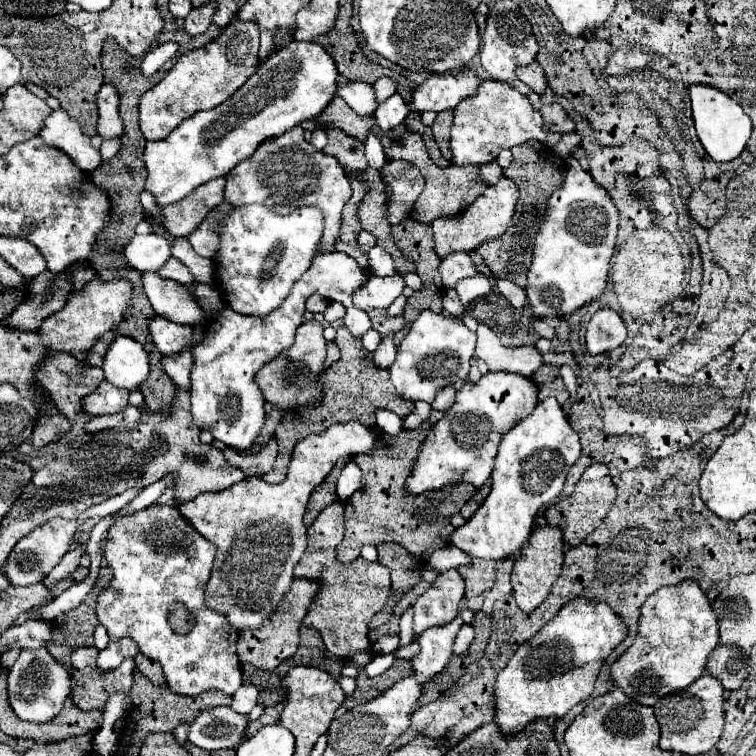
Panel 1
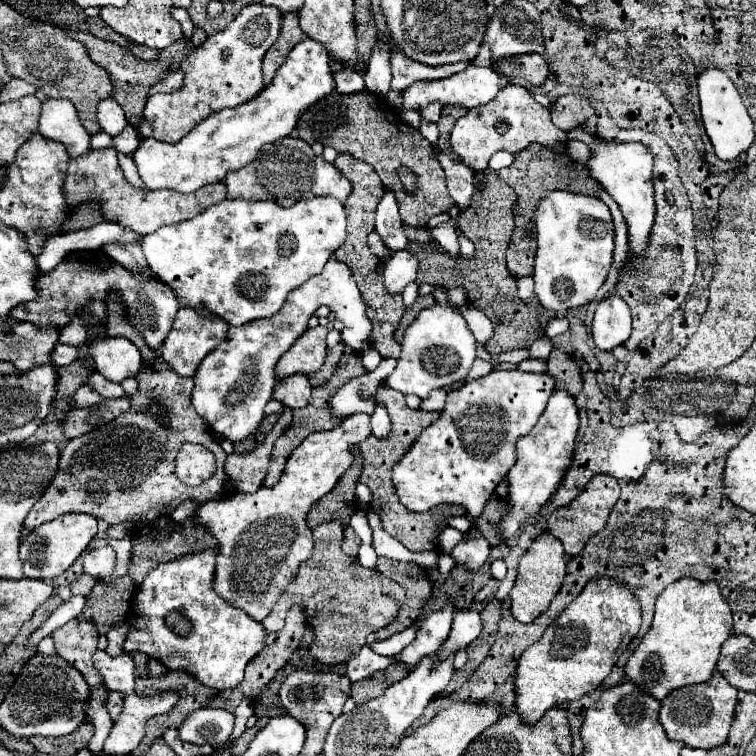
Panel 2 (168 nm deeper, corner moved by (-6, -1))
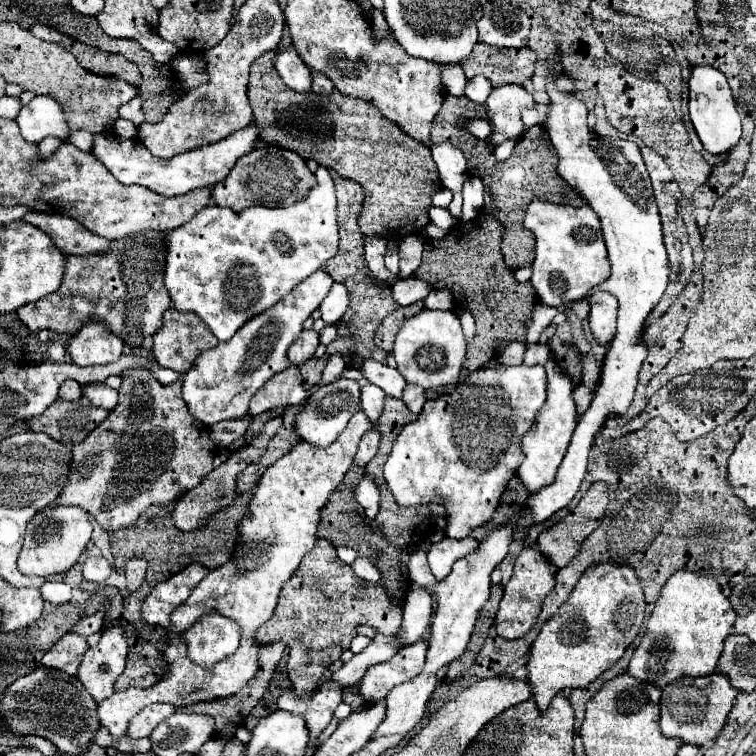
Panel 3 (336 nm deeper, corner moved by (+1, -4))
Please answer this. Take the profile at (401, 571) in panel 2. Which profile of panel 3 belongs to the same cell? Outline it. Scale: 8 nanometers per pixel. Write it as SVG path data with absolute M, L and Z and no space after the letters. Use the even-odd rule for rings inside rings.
M353 465L353 467L345 473L345 477L343 477L343 481L339 483L337 491L333 491L333 495L331 495L329 501L327 501L327 505L321 509L317 535L319 535L319 537L325 537L325 539L329 537L335 547L341 547L341 545L343 545L343 547L355 549L355 551L359 553L359 557L369 559L369 561L379 569L379 573L381 573L381 577L383 577L383 583L385 583L385 589L391 591L391 595L395 595L395 597L405 597L407 591L409 591L409 585L411 585L409 573L407 573L409 553L405 553L405 551L401 551L401 549L397 549L397 547L385 543L385 539L383 539L381 531L377 529L375 521L373 521L373 519L369 521L367 515L365 515L365 513L361 511L361 507L357 505L357 501L353 499L353 489L355 489L355 485L359 485L359 481L363 479L363 471L365 471L363 467Z

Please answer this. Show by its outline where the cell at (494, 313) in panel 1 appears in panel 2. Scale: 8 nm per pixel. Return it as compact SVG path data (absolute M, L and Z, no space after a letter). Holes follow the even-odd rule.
M486 170L476 174L476 182L484 180L484 190L474 192L472 206L460 214L460 230L474 242L476 250L472 258L450 256L438 242L426 244L426 246L414 246L410 244L408 250L412 250L418 260L418 284L436 284L450 288L450 282L458 282L468 294L468 302L492 320L494 334L486 342L486 350L490 354L510 352L522 346L530 346L526 342L534 342L544 336L544 326L550 318L556 316L556 312L542 308L540 300L532 296L530 300L520 300L516 294L516 278L506 268L506 248L510 244L510 236L514 230L514 214L512 206L516 202L516 194L512 188L508 188L506 182L502 182L496 172Z

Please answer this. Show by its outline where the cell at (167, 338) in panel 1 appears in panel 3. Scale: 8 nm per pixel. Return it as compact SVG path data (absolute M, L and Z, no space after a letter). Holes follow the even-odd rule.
M161 235L117 239L109 255L69 255L61 287L35 303L19 307L17 315L33 333L49 329L61 335L75 335L85 323L97 319L129 347L141 347L161 329L163 313L171 307L163 285L163 263Z

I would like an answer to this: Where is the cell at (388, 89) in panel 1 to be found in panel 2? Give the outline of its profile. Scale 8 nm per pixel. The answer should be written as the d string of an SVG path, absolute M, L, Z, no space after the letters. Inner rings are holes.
M392 52L392 88L404 90L420 80L442 80L452 74L462 72L468 68L468 62L456 62L456 64L442 64L442 66L424 66L416 60L406 58L402 52Z

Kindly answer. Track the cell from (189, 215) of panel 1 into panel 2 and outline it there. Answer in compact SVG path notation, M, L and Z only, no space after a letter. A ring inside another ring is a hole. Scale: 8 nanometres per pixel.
M104 148L104 150L90 150L88 154L78 158L70 158L66 180L64 180L64 196L70 206L96 202L100 214L108 222L116 222L128 230L146 236L156 232L160 226L190 220L200 212L204 212L206 208L222 202L226 198L226 188L222 182L218 182L218 184L204 186L192 194L178 194L176 190L142 190L138 186L132 186L124 178L116 158L116 150Z

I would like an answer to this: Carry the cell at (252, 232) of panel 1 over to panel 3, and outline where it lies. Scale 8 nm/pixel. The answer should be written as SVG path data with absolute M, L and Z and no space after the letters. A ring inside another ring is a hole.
M319 165L315 191L291 207L247 207L239 213L209 205L185 225L165 233L165 287L173 307L197 313L219 341L227 341L255 315L271 309L305 277L325 267L339 249L337 199L329 169Z

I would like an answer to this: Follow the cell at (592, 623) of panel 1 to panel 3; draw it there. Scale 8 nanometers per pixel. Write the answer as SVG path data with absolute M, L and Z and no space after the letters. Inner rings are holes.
M589 567L573 587L561 609L545 621L531 645L527 659L527 681L531 699L541 711L565 689L583 689L605 673L633 643L645 615L645 597L639 579L629 567Z

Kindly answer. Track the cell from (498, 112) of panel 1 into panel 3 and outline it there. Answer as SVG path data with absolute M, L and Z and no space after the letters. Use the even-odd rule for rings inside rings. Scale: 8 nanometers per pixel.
M501 85L493 89L485 103L487 119L491 125L491 137L487 139L487 147L495 149L503 141L519 139L525 133L521 111L533 105L535 101L531 93L521 85Z

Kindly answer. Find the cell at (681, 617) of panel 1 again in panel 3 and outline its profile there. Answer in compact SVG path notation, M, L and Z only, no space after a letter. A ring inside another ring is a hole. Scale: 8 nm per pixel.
M677 571L661 589L655 609L647 621L645 635L629 661L627 673L639 681L655 685L657 689L663 689L681 677L711 675L733 623L735 611L713 577Z

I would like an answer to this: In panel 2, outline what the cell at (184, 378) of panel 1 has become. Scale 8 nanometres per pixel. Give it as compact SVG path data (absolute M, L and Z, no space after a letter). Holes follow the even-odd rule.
M180 308L170 334L160 346L160 356L180 376L194 376L202 358L210 354L226 338L226 332L228 332L228 324L224 324L224 320L214 318L214 316L202 316L190 308Z

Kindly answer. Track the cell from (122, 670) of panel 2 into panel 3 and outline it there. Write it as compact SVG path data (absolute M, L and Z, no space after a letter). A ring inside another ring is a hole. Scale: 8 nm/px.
M71 633L63 635L57 645L53 645L45 655L43 655L43 665L61 669L69 675L77 675L79 663L87 651L87 643L81 637L75 637Z

